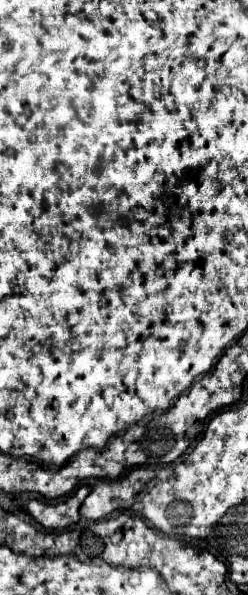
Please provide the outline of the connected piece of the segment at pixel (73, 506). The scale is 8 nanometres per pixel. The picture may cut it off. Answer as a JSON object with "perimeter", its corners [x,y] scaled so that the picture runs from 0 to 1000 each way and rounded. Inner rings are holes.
{"perimeter":[[[323,818],[298,832],[234,845],[169,845],[169,842],[129,839],[97,845],[97,859],[185,889],[258,889],[323,872],[315,855],[355,829],[363,829],[363,818]]]}

